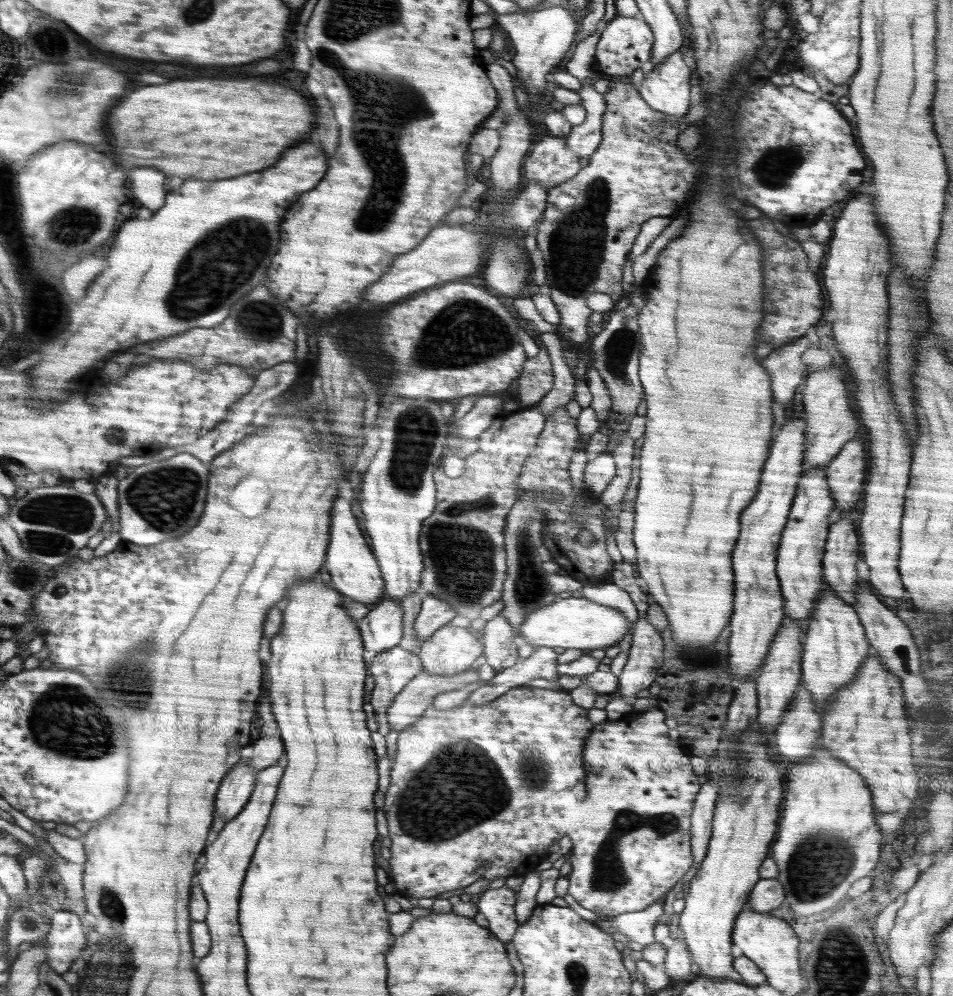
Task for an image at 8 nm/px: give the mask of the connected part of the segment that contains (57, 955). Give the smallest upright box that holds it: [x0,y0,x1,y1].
[44,906,86,975]

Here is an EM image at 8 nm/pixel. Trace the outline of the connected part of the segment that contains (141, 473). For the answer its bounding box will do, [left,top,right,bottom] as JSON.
[117,452,208,546]

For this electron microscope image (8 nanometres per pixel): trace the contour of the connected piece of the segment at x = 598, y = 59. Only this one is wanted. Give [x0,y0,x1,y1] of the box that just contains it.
[595,13,654,77]

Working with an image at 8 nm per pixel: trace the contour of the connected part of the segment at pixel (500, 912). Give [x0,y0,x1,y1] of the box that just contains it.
[475,886,516,944]

